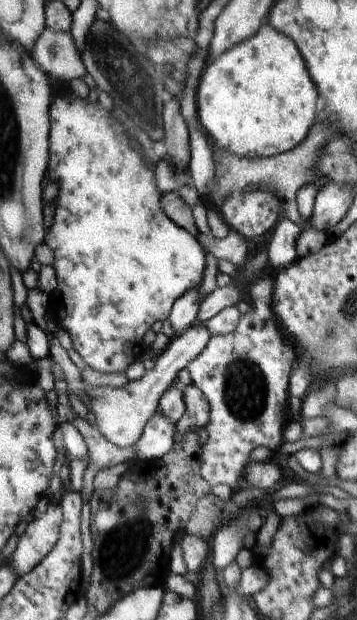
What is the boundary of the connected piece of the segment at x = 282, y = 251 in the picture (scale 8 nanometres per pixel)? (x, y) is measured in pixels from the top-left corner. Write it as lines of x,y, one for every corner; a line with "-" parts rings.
280,217
273,229
273,239
268,247
269,261
273,266
289,266
298,259
296,241
302,229
302,226
293,221

